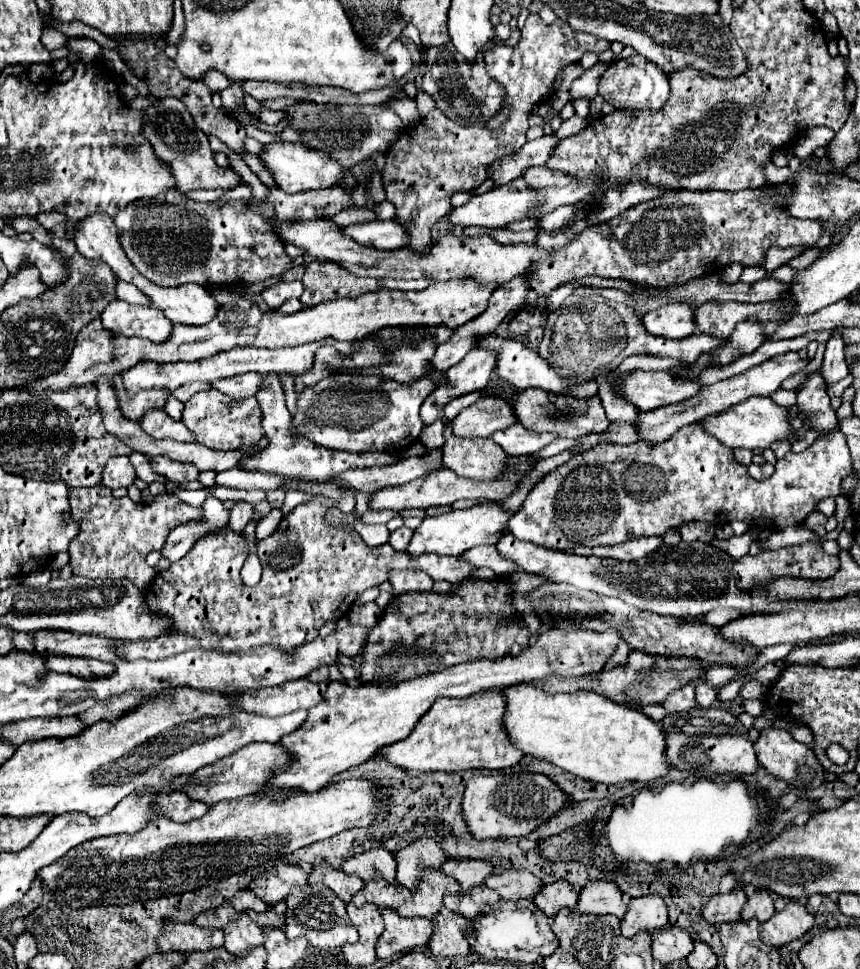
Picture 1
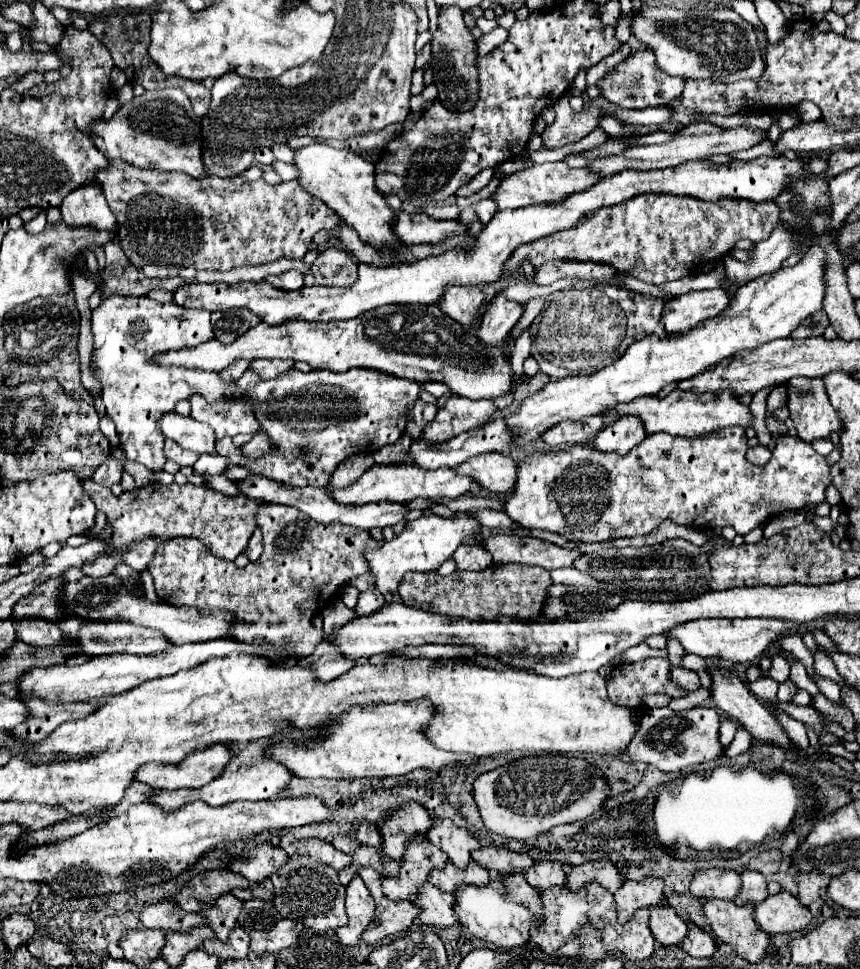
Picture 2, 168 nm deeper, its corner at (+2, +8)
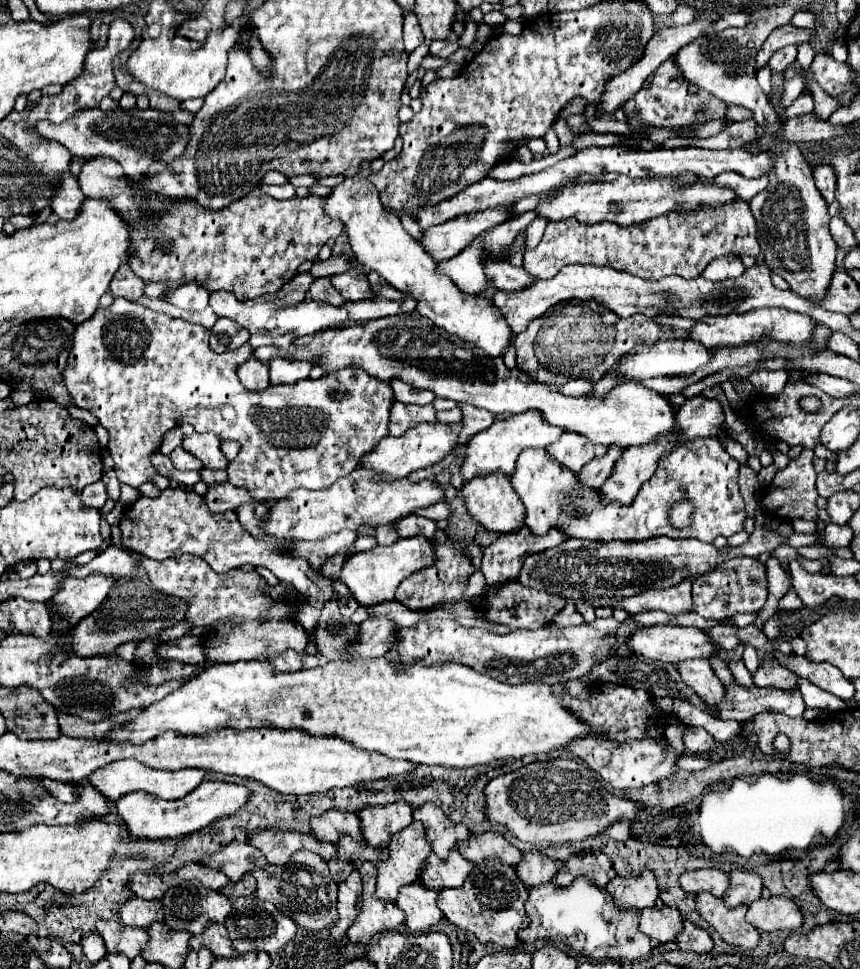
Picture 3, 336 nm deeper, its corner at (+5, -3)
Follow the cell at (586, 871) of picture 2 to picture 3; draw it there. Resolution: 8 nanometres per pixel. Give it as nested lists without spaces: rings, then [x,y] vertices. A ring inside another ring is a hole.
[[[584,853],[578,857],[570,857],[558,871],[556,875],[556,885],[560,887],[568,887],[576,877],[586,877],[588,881],[592,881],[598,887],[606,887],[606,883],[610,881],[610,869],[612,869],[612,861],[608,855],[602,853]]]

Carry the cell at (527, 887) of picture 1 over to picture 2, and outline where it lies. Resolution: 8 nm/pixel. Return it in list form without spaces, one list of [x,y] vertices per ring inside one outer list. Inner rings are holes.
[[[481,846],[473,852],[473,860],[477,860],[487,870],[495,870],[501,874],[513,874],[513,872],[525,872],[533,860],[527,854],[511,852],[507,848],[495,848],[495,846]]]

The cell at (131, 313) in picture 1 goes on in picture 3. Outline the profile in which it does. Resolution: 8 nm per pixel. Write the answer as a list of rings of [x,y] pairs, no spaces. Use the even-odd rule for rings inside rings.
[[[114,299],[110,307],[98,309],[88,321],[76,325],[64,381],[76,407],[94,413],[102,427],[108,429],[108,451],[116,463],[114,471],[120,483],[132,487],[140,487],[158,475],[150,453],[160,449],[164,433],[178,427],[178,423],[190,423],[198,433],[214,433],[220,439],[238,441],[242,449],[226,469],[228,481],[236,487],[246,487],[254,499],[282,499],[294,489],[322,491],[354,471],[360,457],[374,451],[380,439],[388,437],[388,415],[394,405],[394,391],[388,383],[350,369],[320,379],[302,379],[292,385],[250,391],[242,387],[236,375],[236,367],[244,363],[250,353],[250,343],[234,351],[214,353],[208,347],[206,327],[154,313],[126,299]]]

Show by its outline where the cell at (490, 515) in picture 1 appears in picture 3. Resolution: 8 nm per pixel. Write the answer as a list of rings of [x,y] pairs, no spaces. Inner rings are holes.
[[[416,535],[410,539],[398,539],[390,547],[378,545],[370,551],[362,551],[362,553],[352,555],[342,567],[340,581],[348,585],[348,589],[352,591],[354,599],[360,605],[378,605],[378,603],[386,603],[386,601],[394,599],[396,587],[402,579],[434,565],[434,561],[436,561],[436,553],[434,553],[432,541],[424,535]]]

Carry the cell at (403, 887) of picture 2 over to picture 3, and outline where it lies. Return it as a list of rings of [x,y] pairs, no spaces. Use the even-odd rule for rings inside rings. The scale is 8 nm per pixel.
[[[414,821],[390,839],[388,859],[378,863],[376,895],[384,901],[396,901],[398,891],[420,879],[420,865],[430,857],[432,847],[424,837],[422,823]]]

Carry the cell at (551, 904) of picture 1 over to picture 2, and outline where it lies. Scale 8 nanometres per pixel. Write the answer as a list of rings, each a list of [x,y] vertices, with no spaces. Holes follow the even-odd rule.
[[[535,860],[535,864],[529,868],[529,872],[525,872],[525,880],[537,888],[537,890],[545,890],[551,886],[565,886],[565,872],[563,872],[563,864],[553,860]]]

